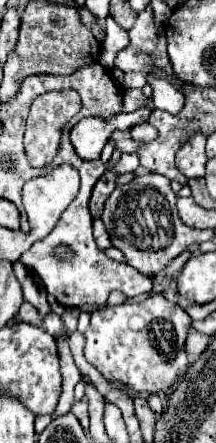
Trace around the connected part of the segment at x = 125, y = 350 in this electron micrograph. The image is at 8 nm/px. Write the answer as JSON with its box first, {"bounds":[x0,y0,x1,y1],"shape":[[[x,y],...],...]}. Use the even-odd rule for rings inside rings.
{"bounds":[86,294,190,394],"shape":[[[162,294],[146,298],[138,304],[122,304],[110,306],[92,314],[92,322],[86,334],[86,360],[112,382],[122,382],[138,394],[154,394],[162,392],[170,384],[178,380],[178,376],[188,368],[188,354],[184,352],[184,340],[190,330],[190,316],[174,302],[166,300]],[[172,324],[172,330],[170,330]],[[168,326],[172,332],[172,350],[164,354],[160,348],[160,338],[154,330],[162,330]]]}

